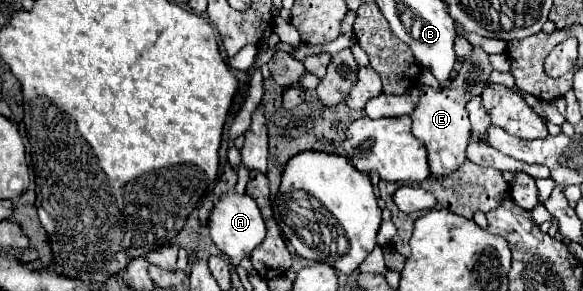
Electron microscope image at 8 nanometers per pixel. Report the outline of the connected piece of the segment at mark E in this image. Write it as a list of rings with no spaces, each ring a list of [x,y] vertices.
[[[475,47],[475,53],[471,57],[463,59],[463,67],[459,69],[457,77],[453,83],[447,85],[445,91],[435,91],[431,87],[419,85],[421,87],[421,101],[417,109],[413,111],[413,135],[425,143],[427,155],[429,155],[429,169],[431,169],[431,179],[441,179],[457,167],[461,167],[467,159],[465,149],[471,141],[471,127],[469,127],[469,117],[465,111],[465,104],[473,96],[481,95],[481,91],[487,87],[487,79],[493,67],[487,61],[487,53],[479,47]]]

